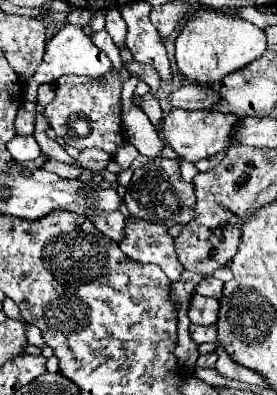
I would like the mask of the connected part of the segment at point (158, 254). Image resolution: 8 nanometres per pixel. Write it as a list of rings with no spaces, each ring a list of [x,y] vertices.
[[[132,216],[126,220],[124,238],[118,244],[128,258],[158,264],[172,282],[180,278],[180,260],[176,260],[174,236],[170,236],[168,228],[162,224],[144,222]]]

